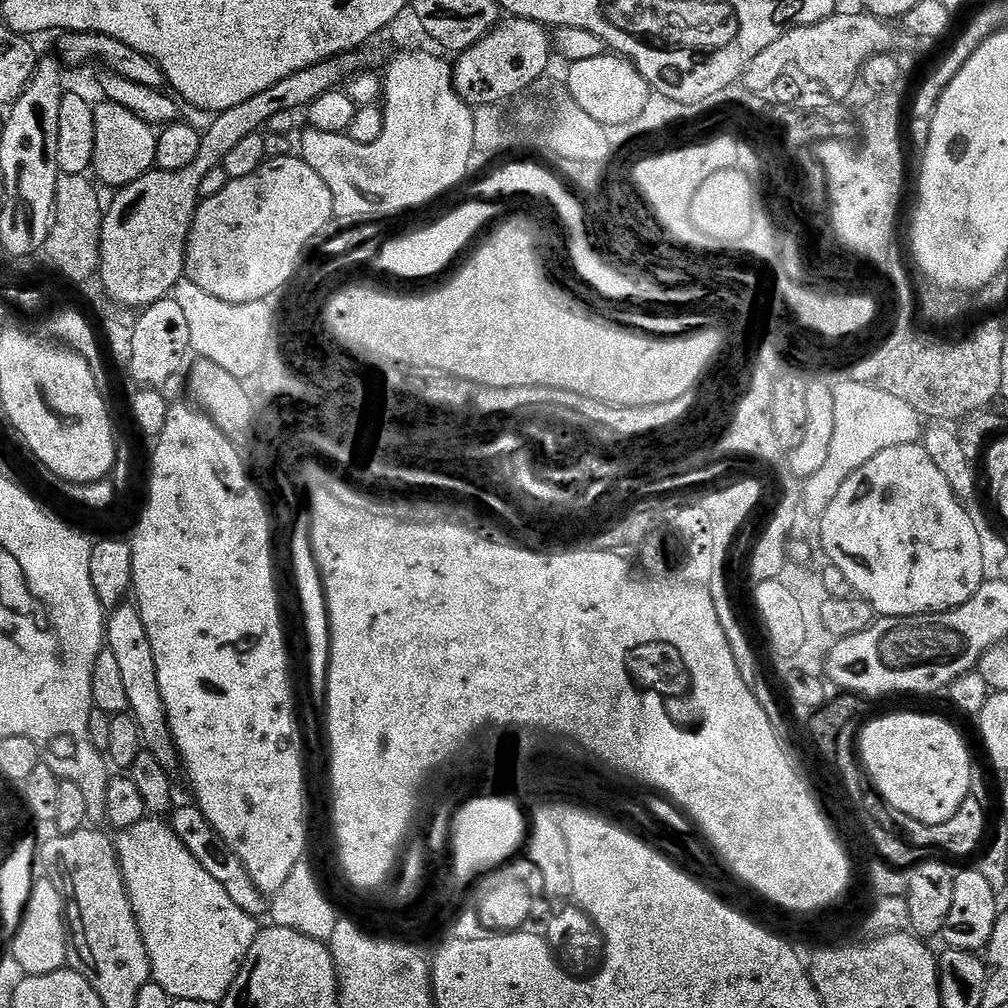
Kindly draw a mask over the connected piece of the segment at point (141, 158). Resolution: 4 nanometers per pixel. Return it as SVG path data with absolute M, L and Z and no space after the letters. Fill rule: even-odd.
M100 102L95 105L95 109L96 145L91 167L91 171L96 172L95 179L100 184L109 184L112 190L119 190L153 171L156 163L157 129L121 104Z

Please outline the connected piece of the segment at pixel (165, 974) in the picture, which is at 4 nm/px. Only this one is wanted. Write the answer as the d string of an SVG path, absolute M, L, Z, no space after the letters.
M145 818L142 823L119 829L115 837L116 856L124 875L124 885L142 934L146 942L146 954L152 963L152 980L173 1000L210 1002L219 1005L234 978L240 972L250 946L258 931L257 917L246 914L222 890L221 884L212 875L202 870L201 864L190 855L190 850L178 842L171 827L163 819Z

